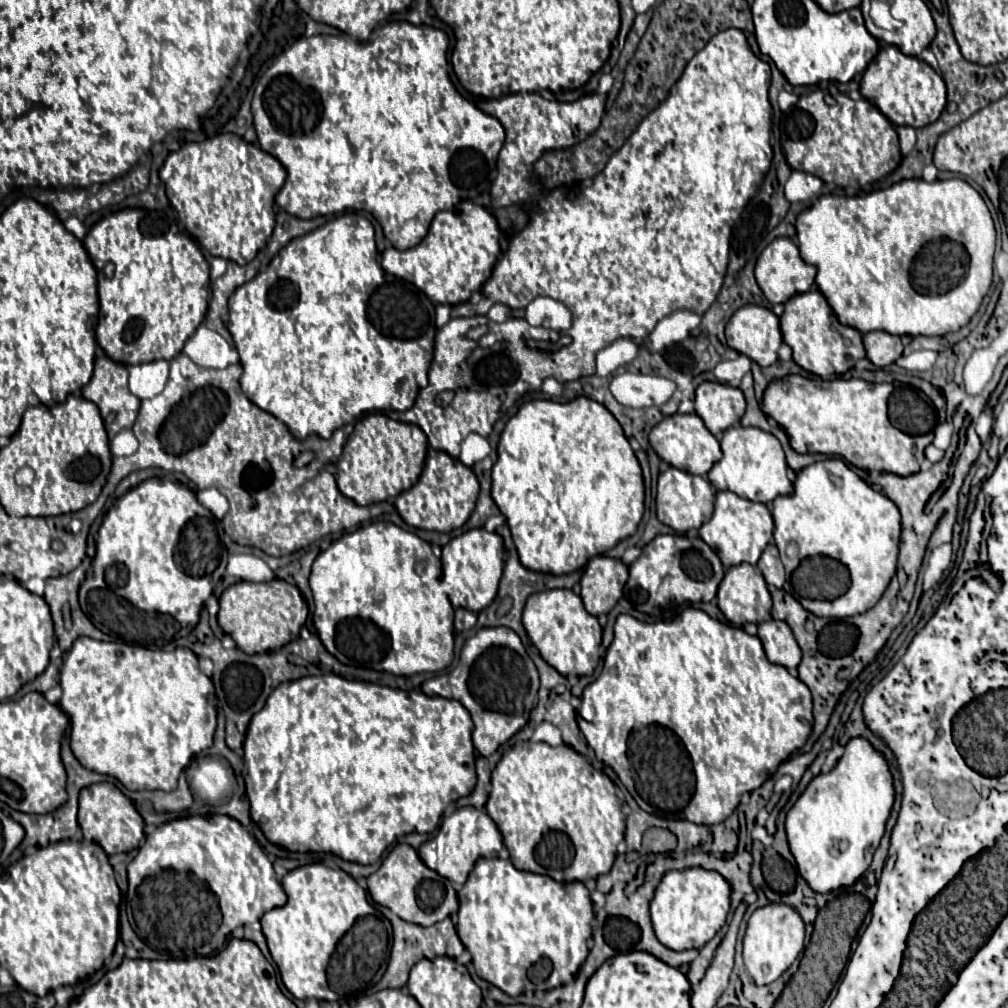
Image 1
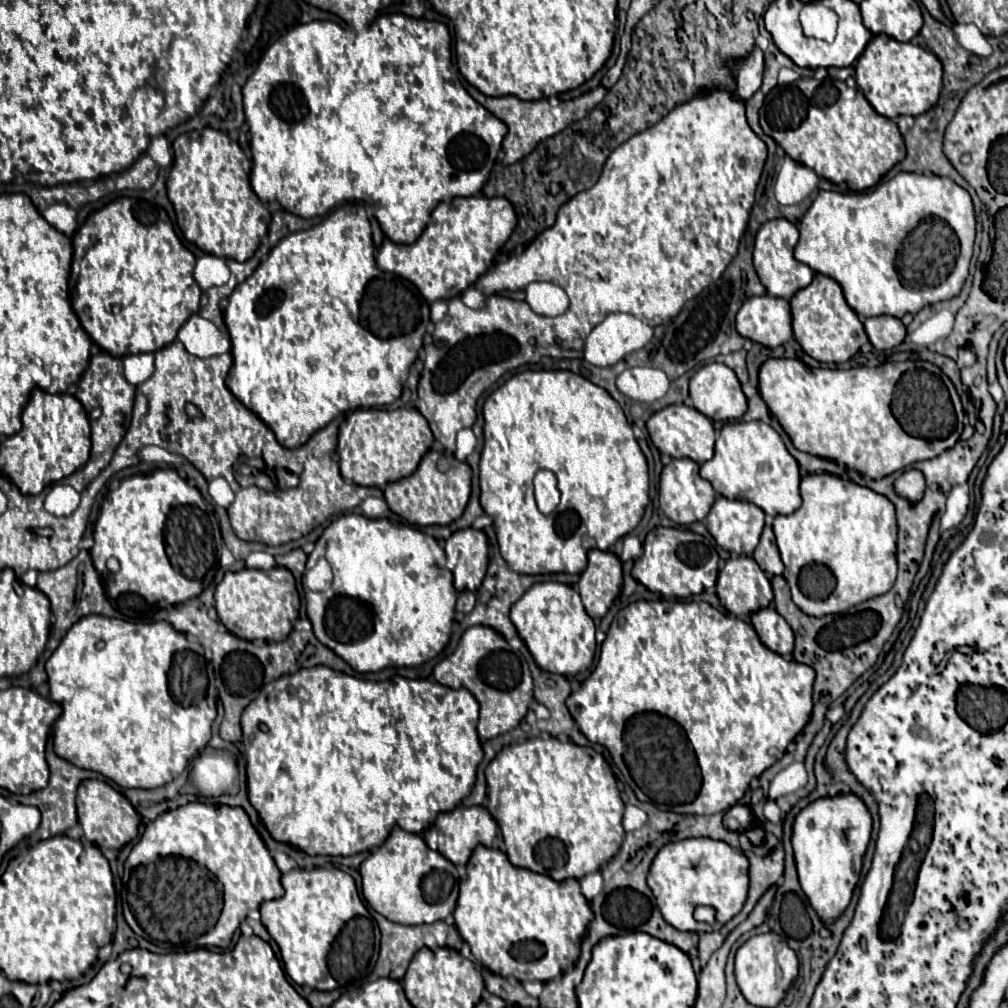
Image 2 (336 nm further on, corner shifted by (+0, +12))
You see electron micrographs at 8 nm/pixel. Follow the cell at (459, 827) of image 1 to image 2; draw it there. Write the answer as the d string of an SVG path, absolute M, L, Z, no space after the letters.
M475 805L475 807L465 807L465 809L457 807L451 813L449 811L439 813L435 823L423 833L423 838L430 849L439 851L457 867L465 867L471 857L471 851L477 845L491 847L495 835L497 835L497 821L491 817L491 813L485 807Z

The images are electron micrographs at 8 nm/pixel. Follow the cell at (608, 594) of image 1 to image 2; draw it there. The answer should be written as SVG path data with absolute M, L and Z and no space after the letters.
M591 549L589 565L577 583L585 611L597 619L605 617L623 585L621 561L611 551Z

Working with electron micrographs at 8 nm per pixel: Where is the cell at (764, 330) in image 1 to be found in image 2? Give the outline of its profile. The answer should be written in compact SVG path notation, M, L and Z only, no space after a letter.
M761 295L747 299L737 311L735 329L741 337L765 347L779 347L793 337L789 301Z

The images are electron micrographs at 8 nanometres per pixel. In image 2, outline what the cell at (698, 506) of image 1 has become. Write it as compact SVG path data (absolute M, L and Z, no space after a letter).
M673 459L669 465L663 467L661 471L661 481L659 481L659 503L663 513L679 523L679 525L689 525L693 521L703 521L715 501L715 491L709 481L701 479L699 475L699 465L691 459Z

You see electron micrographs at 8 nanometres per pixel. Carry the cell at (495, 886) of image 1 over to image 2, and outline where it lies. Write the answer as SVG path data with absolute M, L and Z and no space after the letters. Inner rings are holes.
M481 845L475 847L467 863L465 879L459 883L459 899L453 917L459 935L467 941L475 959L483 963L489 971L501 977L515 977L519 981L551 981L579 959L581 939L589 921L593 919L593 911L587 899L583 897L577 879L563 879L557 883L549 875L515 867L503 851ZM521 941L537 941L543 945L545 953L537 959L531 959L525 953L511 953L513 945L519 945Z

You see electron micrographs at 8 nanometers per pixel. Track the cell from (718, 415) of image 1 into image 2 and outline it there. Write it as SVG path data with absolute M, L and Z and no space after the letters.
M723 363L703 365L689 381L693 407L711 421L735 421L747 411L747 399L733 369Z

